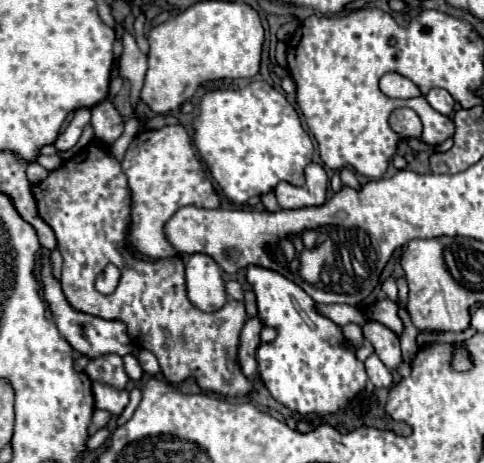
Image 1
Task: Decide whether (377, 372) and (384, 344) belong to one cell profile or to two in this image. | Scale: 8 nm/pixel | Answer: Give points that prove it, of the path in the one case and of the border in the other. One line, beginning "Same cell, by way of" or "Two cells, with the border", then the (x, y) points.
Two cells, with the border (375, 352), (380, 357), (380, 361), (392, 371)

